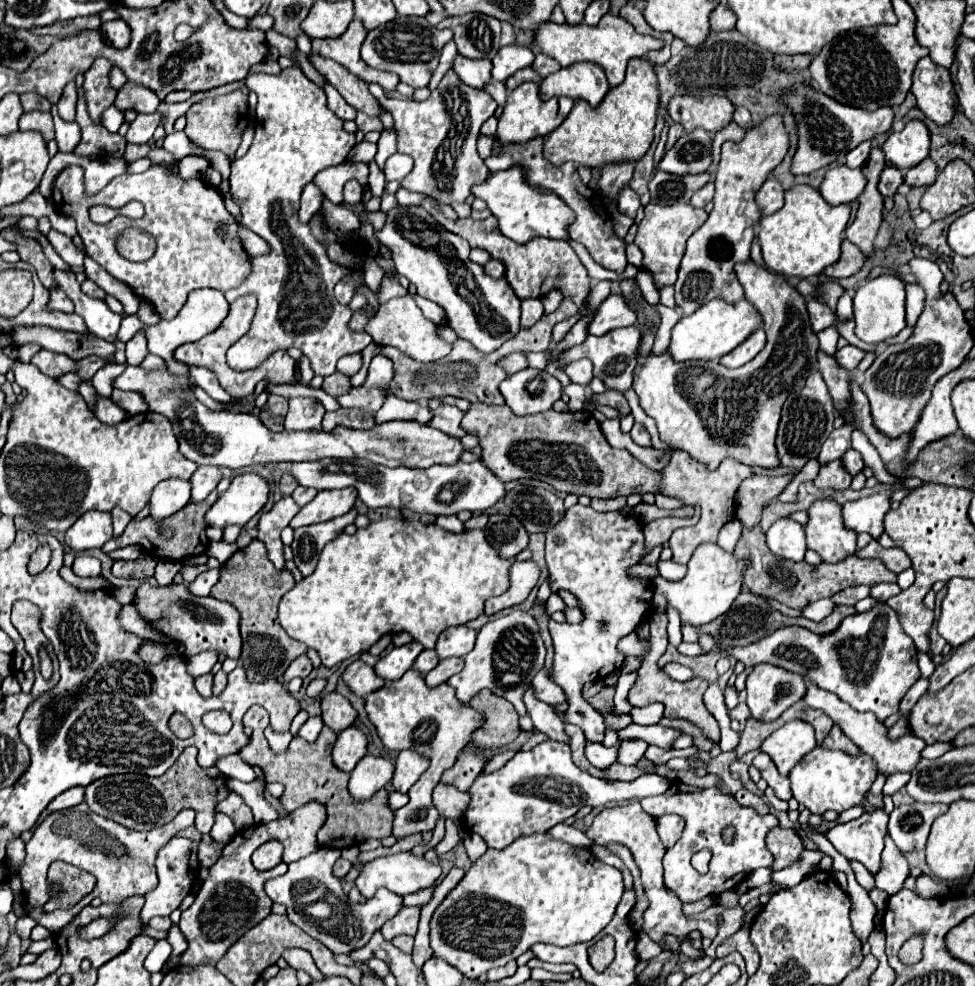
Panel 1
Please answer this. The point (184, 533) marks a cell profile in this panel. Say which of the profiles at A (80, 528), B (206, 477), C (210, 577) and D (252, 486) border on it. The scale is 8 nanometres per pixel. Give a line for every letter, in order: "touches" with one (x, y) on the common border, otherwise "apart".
A: touches (106, 541)
B: touches (204, 498)
C: apart
D: touches (209, 509)

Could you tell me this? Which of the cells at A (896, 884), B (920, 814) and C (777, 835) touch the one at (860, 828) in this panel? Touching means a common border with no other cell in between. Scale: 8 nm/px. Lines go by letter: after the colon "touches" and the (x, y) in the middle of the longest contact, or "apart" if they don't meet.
A: touches (881, 855)
B: touches (887, 824)
C: apart

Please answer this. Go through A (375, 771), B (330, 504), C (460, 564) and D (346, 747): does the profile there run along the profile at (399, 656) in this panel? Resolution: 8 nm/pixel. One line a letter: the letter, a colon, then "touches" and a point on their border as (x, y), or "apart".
A: apart
B: apart
C: touches (420, 643)
D: apart

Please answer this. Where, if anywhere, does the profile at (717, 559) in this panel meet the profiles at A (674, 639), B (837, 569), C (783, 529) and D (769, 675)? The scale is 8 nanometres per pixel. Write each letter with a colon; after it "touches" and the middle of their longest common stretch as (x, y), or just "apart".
A: touches (676, 610)
B: touches (745, 569)
C: apart
D: apart

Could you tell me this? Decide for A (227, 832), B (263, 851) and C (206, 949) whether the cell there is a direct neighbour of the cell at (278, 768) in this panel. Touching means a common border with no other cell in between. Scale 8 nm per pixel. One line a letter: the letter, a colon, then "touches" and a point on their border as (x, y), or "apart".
A: apart
B: apart
C: touches (313, 802)

